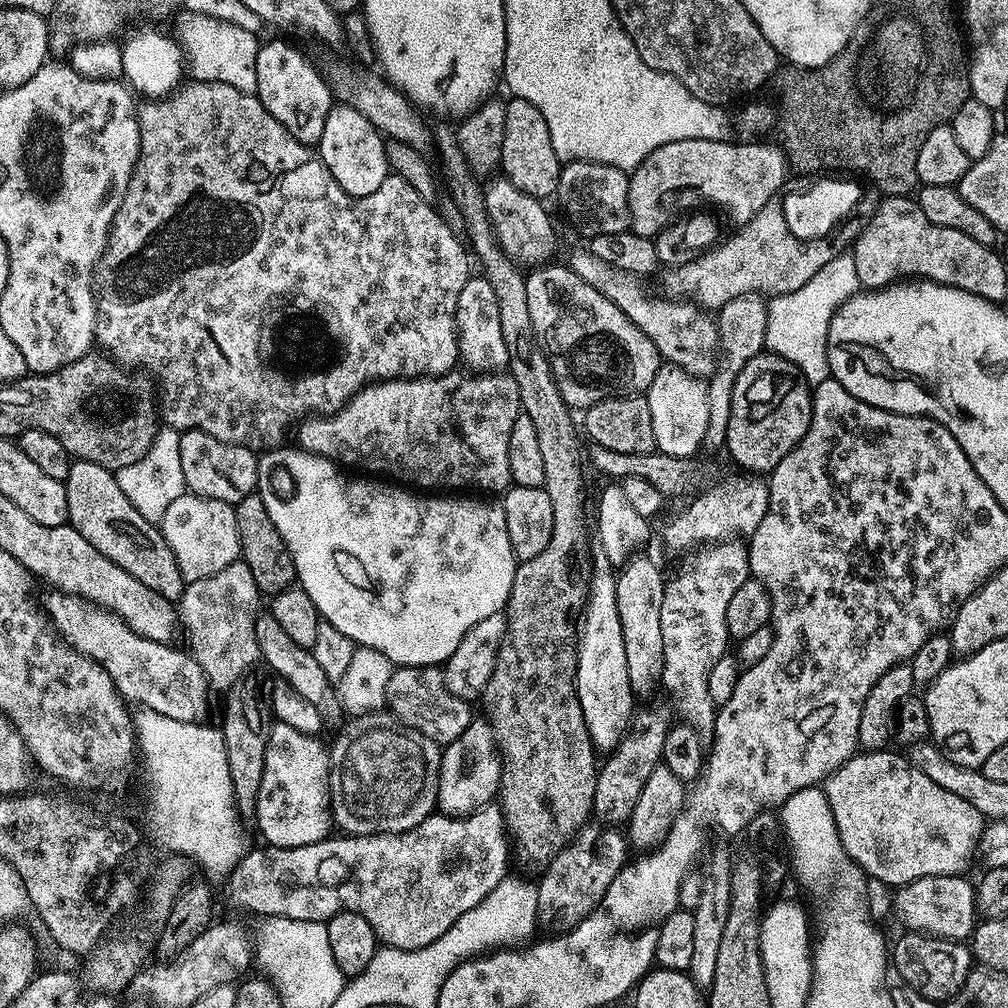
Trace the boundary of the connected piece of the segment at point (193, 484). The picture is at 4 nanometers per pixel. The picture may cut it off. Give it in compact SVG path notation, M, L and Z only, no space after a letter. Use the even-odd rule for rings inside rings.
M189 428L180 432L180 445L178 455L182 461L182 478L185 489L191 495L202 498L214 498L218 502L226 502L235 506L242 498L253 495L256 492L256 479L258 478L258 456L253 449L243 448L230 442L222 442L210 434L206 434L197 428Z

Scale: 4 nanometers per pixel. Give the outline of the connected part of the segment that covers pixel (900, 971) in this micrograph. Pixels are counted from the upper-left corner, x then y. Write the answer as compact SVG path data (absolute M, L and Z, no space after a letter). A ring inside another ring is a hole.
M911 930L890 948L890 960L894 972L901 976L914 991L928 1000L947 1002L960 993L968 973L974 967L974 957L967 943L959 940L944 940L941 936L929 936Z

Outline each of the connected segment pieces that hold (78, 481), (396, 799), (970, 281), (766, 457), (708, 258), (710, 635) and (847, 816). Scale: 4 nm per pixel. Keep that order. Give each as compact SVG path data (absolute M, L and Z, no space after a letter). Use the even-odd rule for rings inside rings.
M73 459L70 474L64 479L66 486L66 506L68 507L68 524L98 554L106 554L110 562L122 566L126 574L134 574L142 586L150 586L162 598L176 602L183 596L186 581L178 570L178 562L164 540L164 535L157 525L152 524L122 494L122 486L118 486L116 472L110 468L103 468L94 462Z
M387 711L371 712L351 721L348 741L334 764L334 820L349 836L377 836L380 832L405 832L418 826L427 816L437 811L438 778L440 777L441 745L426 734L418 734L410 726Z
M884 196L876 208L876 213L868 220L868 228L860 232L860 245L851 249L854 258L854 270L858 270L861 285L887 286L901 278L918 277L932 280L935 284L951 284L967 292L979 294L982 298L993 302L1003 301L1004 296L1004 260L998 253L992 252L989 245L974 242L974 238L966 238L962 230L939 228L922 214L915 199L908 196Z
M767 350L760 355L750 358L746 366L742 366L742 374L734 382L734 394L730 402L730 426L728 427L728 439L726 452L732 455L736 464L741 464L741 469L749 470L754 474L768 474L775 468L794 446L806 434L806 430L812 421L812 397L813 389L807 380L792 363L782 356L775 356Z
M773 198L758 210L756 215L743 221L744 228L740 228L732 237L721 239L715 246L697 254L693 260L671 269L672 277L668 280L669 297L680 302L691 302L700 310L718 310L726 306L728 302L743 296L755 296L757 294L771 298L790 294L798 290L798 286L806 286L830 258L837 256L836 248L832 248L831 239L800 240L790 232L786 226L783 213L783 202L780 198Z
M716 542L709 552L696 556L673 580L664 586L662 598L662 678L663 691L668 691L681 721L701 741L708 742L716 733L718 705L710 698L710 670L714 662L728 651L730 637L726 630L726 605L738 586L750 578L748 549L740 542Z
M861 751L851 756L822 785L846 854L869 877L873 876L891 886L909 884L927 876L959 876L967 873L968 863L975 856L977 859L986 829L986 818L974 810L970 802L958 798L958 794L950 794L950 790L942 790L938 782L926 778L922 770L913 768L907 755L899 756L892 751Z

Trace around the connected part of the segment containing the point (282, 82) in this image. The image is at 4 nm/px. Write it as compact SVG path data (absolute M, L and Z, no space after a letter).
M284 40L261 43L257 50L257 88L255 96L266 110L298 142L309 146L319 145L322 129L326 127L326 114L334 106L334 97L321 69L315 68L298 49Z

